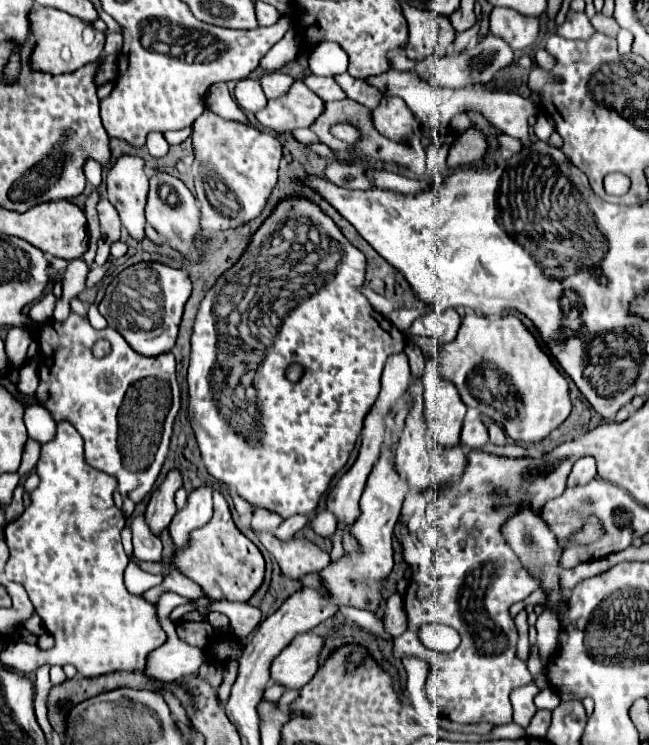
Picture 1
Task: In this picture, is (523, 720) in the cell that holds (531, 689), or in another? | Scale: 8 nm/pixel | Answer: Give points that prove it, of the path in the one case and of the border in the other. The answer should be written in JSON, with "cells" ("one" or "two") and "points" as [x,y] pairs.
{"cells":"one","points":[[517,707]]}

